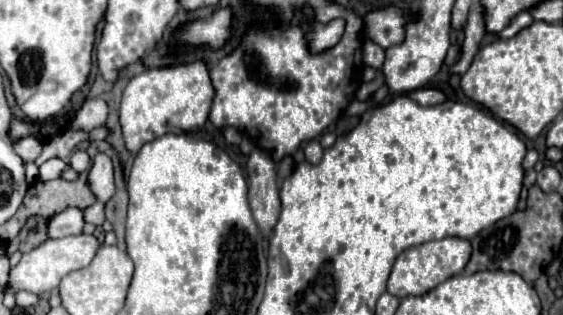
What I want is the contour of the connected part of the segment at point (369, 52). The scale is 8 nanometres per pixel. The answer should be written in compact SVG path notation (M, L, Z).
M365 40L363 42L363 60L367 66L379 70L383 66L383 60L385 60L385 50L371 40Z

